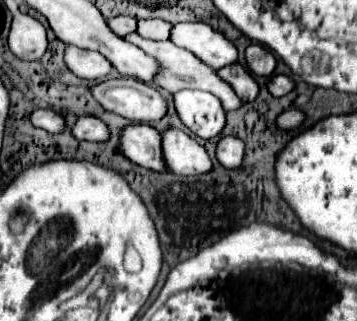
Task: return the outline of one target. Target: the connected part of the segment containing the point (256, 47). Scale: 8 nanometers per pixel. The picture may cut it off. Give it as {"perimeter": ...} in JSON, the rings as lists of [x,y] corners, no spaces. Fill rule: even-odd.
{"perimeter":[[[251,44],[245,50],[245,60],[247,60],[249,70],[257,76],[269,76],[269,74],[273,74],[273,70],[277,66],[277,60],[275,60],[273,52],[267,50],[261,44]]]}

